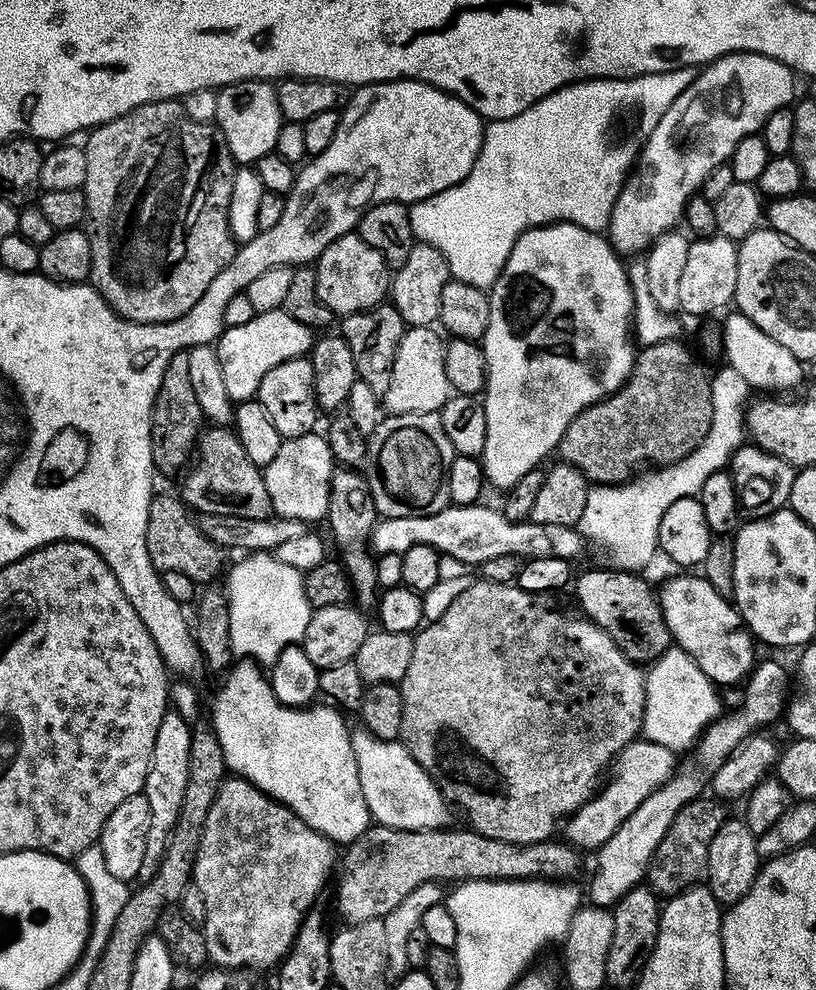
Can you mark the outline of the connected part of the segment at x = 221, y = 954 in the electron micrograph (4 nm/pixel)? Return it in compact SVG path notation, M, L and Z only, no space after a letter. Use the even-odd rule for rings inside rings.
M239 778L225 779L220 785L218 794L210 806L210 812L206 814L204 828L200 832L200 841L196 846L196 856L192 859L192 878L191 883L204 895L204 919L202 921L202 931L208 959L217 968L243 968L253 970L252 968L268 968L277 965L292 946L292 941L296 939L296 933L302 923L300 914L315 900L316 894L321 890L328 872L332 868L332 848L334 844L329 837L324 836L315 828L310 827L298 814L294 814L284 804L280 804L275 798L267 796L265 792L253 786L252 781Z

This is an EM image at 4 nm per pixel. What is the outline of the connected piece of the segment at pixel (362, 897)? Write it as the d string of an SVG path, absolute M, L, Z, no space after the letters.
M383 826L365 827L364 833L347 845L340 885L336 888L336 908L344 922L361 924L367 920L383 920L418 886L432 881L568 878L576 868L577 849L564 842L556 844L555 839L540 844L507 844L486 838L464 826L451 828L398 830Z

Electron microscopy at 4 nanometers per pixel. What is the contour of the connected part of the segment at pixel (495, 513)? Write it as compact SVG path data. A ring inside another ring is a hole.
M453 505L434 515L407 516L390 519L385 517L372 530L371 549L378 554L399 554L414 545L430 545L437 552L451 556L466 564L479 566L491 558L514 555L518 558L560 557L571 561L581 554L586 541L573 525L530 521L513 521L505 518L503 511L475 505Z

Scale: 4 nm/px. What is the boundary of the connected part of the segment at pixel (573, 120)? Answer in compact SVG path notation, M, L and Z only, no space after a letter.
M685 66L683 68L672 68L668 72L655 72L645 76L635 76L629 80L619 80L609 76L599 76L597 80L575 80L572 84L567 84L550 94L546 94L538 102L534 102L534 106L522 110L522 114L514 114L514 118L487 121L484 126L484 141L476 153L475 162L469 167L468 177L465 180L453 182L449 188L439 189L432 196L425 196L417 200L415 204L409 207L408 213L410 214L410 226L412 227L413 237L417 241L434 246L448 259L448 271L451 279L461 280L470 286L478 286L488 290L491 289L494 281L500 277L500 273L504 271L504 263L508 261L508 255L514 246L514 242L523 232L527 232L530 228L543 228L545 224L567 222L582 226L591 232L603 233L609 225L616 199L624 188L624 181L628 179L638 159L638 144L635 144L634 141L624 140L621 144L615 144L614 141L608 140L608 131L611 130L612 123L627 108L636 108L637 114L640 115L641 133L647 134L652 132L654 126L662 118L662 114L666 114L666 110L670 110L674 98L678 98L678 94L682 94L682 90L686 90L692 85L696 81L697 75L698 72L695 67Z

